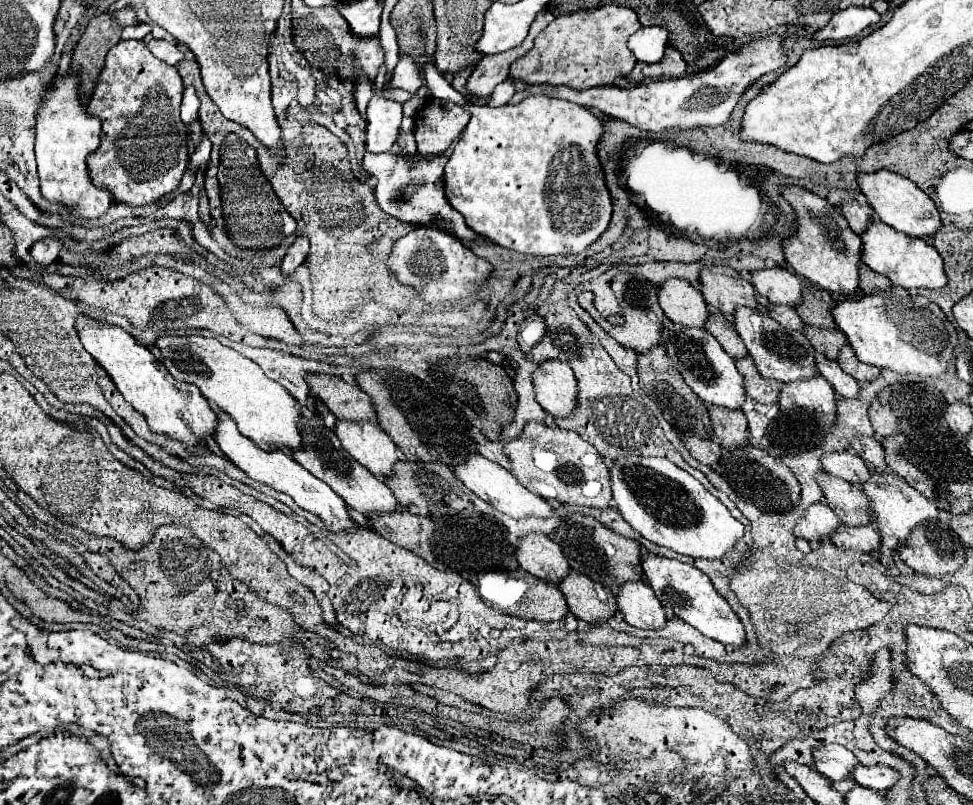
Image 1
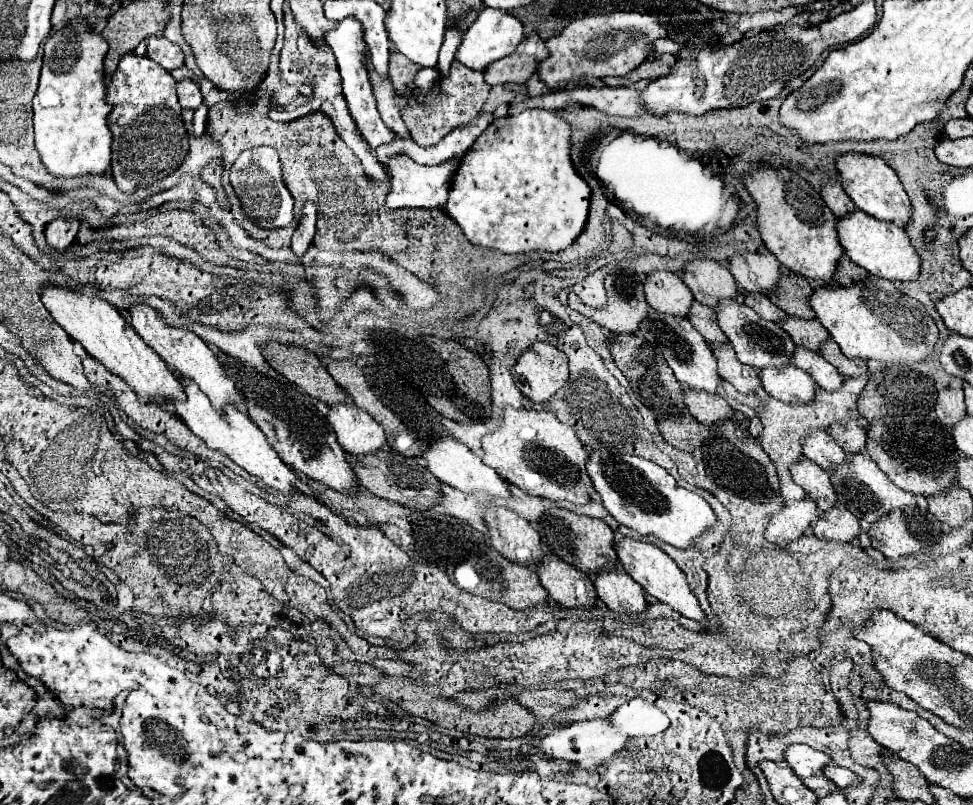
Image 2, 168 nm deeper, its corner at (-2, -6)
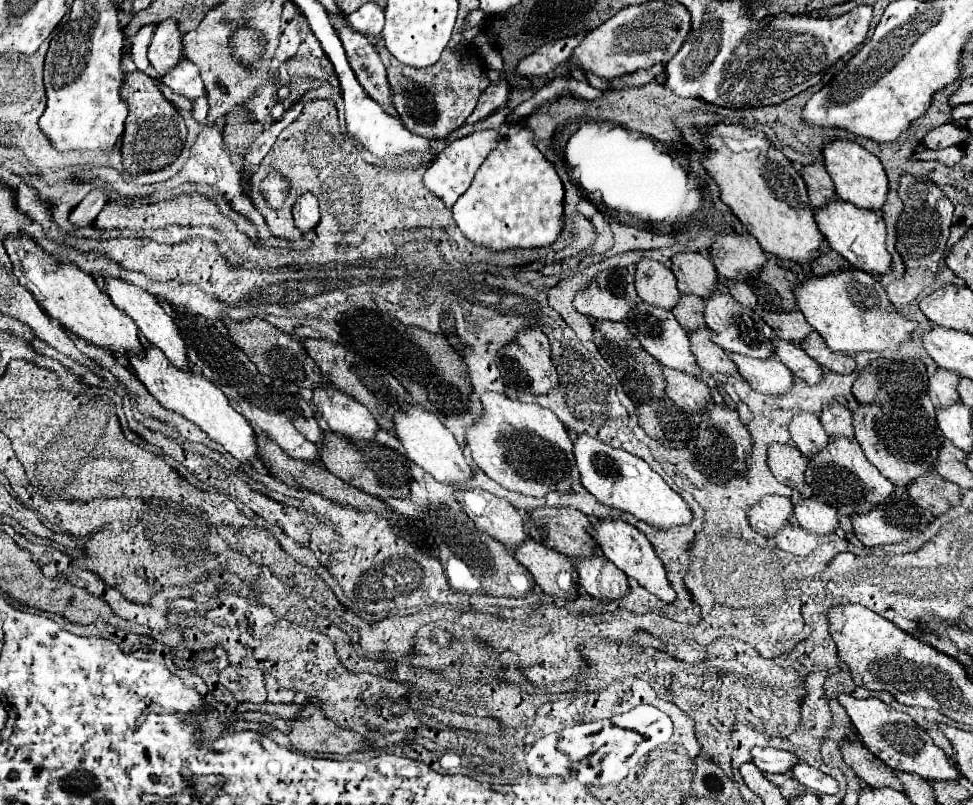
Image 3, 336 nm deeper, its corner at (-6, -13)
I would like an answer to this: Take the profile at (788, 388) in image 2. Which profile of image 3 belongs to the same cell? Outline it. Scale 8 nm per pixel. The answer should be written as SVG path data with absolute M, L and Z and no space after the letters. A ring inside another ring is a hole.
M730 354L730 358L736 364L740 376L762 394L784 394L794 382L792 372L774 356L772 360L752 360L748 356Z

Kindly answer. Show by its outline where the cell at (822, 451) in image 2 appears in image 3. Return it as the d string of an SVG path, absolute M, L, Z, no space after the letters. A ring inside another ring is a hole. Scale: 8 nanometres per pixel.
M800 412L800 416L792 420L790 436L804 456L812 456L820 448L828 446L828 434L824 432L818 416L812 416L812 412Z

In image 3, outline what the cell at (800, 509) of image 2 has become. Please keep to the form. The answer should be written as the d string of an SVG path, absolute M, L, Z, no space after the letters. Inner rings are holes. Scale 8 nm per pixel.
M774 494L762 496L760 502L748 508L750 526L766 538L778 532L786 522L790 522L792 516L794 516L794 504L790 502L790 498Z

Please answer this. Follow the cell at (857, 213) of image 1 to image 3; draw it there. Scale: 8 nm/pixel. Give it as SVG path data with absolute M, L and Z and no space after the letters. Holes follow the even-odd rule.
M820 162L802 166L800 174L802 174L802 178L804 178L806 186L808 186L808 194L810 194L812 204L816 204L816 206L824 206L826 200L830 202L832 198L836 198L834 184L832 184L828 172L824 170L824 166L822 166Z

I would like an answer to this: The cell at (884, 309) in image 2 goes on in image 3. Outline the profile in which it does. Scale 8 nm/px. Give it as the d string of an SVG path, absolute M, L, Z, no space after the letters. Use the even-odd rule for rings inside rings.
M858 268L830 272L826 276L812 276L796 290L796 306L806 322L824 338L830 350L844 354L858 354L864 350L896 350L918 328L916 322L906 320L890 308L882 284Z

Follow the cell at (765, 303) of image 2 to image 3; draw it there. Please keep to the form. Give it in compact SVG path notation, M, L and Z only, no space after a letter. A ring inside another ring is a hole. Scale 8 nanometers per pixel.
M728 280L726 282L726 288L728 292L744 306L748 308L756 308L756 296L752 292L752 288L746 284L746 282L740 282L740 280Z

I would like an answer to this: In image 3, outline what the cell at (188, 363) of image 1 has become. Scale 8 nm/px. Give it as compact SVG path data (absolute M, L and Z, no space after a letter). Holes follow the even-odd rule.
M106 276L106 278L104 278L104 284L106 284L106 292L108 292L108 296L112 298L114 306L120 308L120 310L124 310L124 312L136 322L136 326L138 326L138 330L142 332L142 336L144 336L152 346L160 348L172 364L176 364L178 368L188 370L186 344L184 344L184 340L182 340L182 336L180 336L180 332L178 332L178 328L176 328L172 316L168 316L168 314L162 310L162 306L156 302L156 298L150 296L146 290L142 290L142 288L134 286L132 282L122 280L122 278Z

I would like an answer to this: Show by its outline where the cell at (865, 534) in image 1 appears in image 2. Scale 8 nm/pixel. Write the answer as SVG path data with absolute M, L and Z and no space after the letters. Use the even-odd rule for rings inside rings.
M834 507L830 511L822 511L820 519L812 523L812 531L824 541L852 543L860 535L860 519L844 507Z

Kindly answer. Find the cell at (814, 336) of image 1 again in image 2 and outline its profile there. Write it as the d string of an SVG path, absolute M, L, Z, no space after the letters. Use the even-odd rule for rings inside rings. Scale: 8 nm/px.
M788 317L786 321L782 321L782 327L786 329L786 333L790 333L790 337L798 347L804 347L816 353L820 351L820 345L830 339L828 331L816 319L802 321L798 317Z

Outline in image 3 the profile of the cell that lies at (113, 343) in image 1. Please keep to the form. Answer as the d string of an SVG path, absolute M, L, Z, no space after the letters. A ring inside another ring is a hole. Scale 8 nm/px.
M28 234L6 236L4 248L12 260L14 276L18 278L18 282L38 300L40 308L56 318L62 326L70 328L76 336L88 340L90 344L110 352L144 352L144 346L138 338L138 326L130 320L126 312L120 312L112 304L110 296L98 288L90 274L82 272L74 264L58 262L52 254L44 252L42 246Z

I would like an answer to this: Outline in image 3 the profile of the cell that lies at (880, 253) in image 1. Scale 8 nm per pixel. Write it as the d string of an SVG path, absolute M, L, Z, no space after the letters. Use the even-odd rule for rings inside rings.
M840 198L830 200L826 206L820 206L814 210L816 222L824 238L828 240L830 248L836 250L840 256L844 256L854 268L864 270L868 274L886 274L890 272L890 254L884 246L884 220L878 212L856 208L854 204L848 204Z

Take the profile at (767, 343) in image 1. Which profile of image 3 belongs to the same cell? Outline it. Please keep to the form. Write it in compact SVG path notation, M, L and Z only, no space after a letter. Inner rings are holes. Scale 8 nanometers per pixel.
M718 290L716 294L710 292L710 296L706 298L706 308L704 308L704 322L706 326L712 330L710 340L714 340L722 350L726 352L736 352L736 354L744 354L744 356L752 356L752 358L770 358L774 356L774 346L772 346L772 338L774 338L774 330L760 318L760 314L752 308L742 306L738 300L734 300L728 292Z

